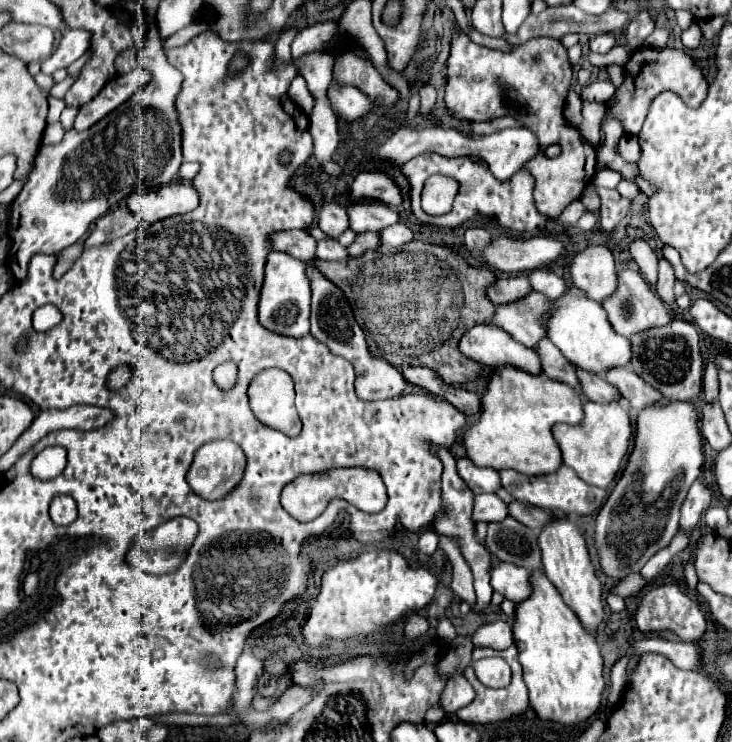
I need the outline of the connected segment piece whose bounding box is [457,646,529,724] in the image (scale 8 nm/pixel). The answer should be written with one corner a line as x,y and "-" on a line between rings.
511,646
507,650
491,650
491,648
475,648
473,650
473,660
479,660
479,658
487,658
487,656
501,656
509,666
511,666
511,672
513,672
513,678
511,678
511,684
507,688
501,688
501,690
493,690
493,688
485,688
479,678
475,676
475,670
471,666
465,668
465,678
471,682
471,686
475,688
475,700
468,706
457,710
457,718
461,722
475,722
475,724
485,724
485,722
497,722
497,720
505,720
505,718
511,718
519,712
523,712
527,706
529,706
529,698
527,698
527,686
523,682
523,674
521,674
521,664
517,660
517,648

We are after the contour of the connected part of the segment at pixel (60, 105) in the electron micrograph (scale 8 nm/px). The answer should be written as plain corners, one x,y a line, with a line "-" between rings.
49,96
49,116
47,116
47,122
49,122
49,124
51,124
51,122
57,122
65,106
67,106
67,104
65,104
61,98

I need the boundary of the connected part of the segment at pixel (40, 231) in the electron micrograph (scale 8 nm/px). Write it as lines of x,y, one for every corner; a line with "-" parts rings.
155,24
147,26
137,48
139,66
149,70
153,80
89,130
77,132
71,128
61,142
43,144
35,160
37,172
31,172
23,190
13,200
7,228
13,246
7,262
11,262
11,272
17,280
27,276
27,264
35,254
59,254
81,240
89,226
119,200
127,198
137,184
155,188
177,178
183,154
175,98
183,76
167,62

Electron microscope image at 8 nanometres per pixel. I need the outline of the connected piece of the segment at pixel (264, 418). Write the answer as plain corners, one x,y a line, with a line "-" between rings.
275,368
257,374
247,396
253,414
263,424
285,432
287,436
297,436
301,432
301,420
295,410
293,378
285,370

